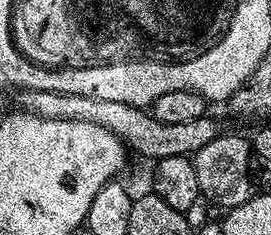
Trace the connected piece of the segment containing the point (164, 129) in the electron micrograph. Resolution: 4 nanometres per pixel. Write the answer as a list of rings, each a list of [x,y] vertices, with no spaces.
[[[20,90],[16,94],[18,110],[34,113],[40,117],[54,117],[55,119],[79,119],[80,121],[94,121],[107,131],[111,131],[125,144],[126,150],[138,153],[141,157],[153,157],[154,162],[168,157],[192,158],[199,147],[207,147],[211,139],[220,137],[223,129],[217,126],[212,115],[194,119],[188,123],[159,123],[148,108],[140,109],[127,103],[111,103],[111,99],[83,99],[83,95],[59,95],[55,91]]]

